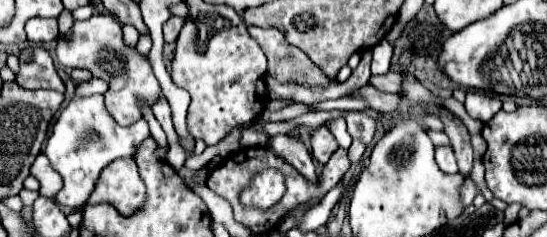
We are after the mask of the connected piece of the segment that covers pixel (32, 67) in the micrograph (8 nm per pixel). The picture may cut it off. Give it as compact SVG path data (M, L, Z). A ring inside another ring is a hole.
M26 49L20 53L20 71L16 81L24 89L54 89L64 93L64 83L56 73L52 57L44 49Z

